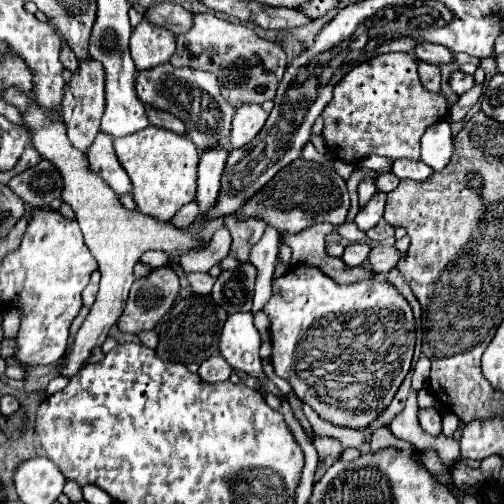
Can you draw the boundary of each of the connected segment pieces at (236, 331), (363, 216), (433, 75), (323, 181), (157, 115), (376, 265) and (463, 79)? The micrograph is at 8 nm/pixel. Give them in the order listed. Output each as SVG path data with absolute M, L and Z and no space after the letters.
M237 312L231 314L223 326L219 350L221 356L241 372L251 374L253 378L261 380L261 386L281 398L281 390L267 378L267 374L261 370L261 356L259 356L261 338L257 328L253 326L253 314L251 312Z
M375 196L371 198L371 202L357 214L355 224L367 232L369 228L373 228L381 218L383 218L383 204L385 204L385 196Z
M419 62L419 78L421 78L421 84L423 84L425 90L429 90L429 92L439 92L439 86L441 86L439 66Z
M303 158L293 160L289 166L279 170L273 180L269 180L255 196L245 200L245 204L235 212L237 220L259 218L267 226L277 228L279 234L301 232L303 228L317 222L343 224L349 210L349 194L345 180L335 172L331 164L309 162Z
M147 106L147 116L149 116L149 122L153 126L165 128L165 130L171 130L171 132L177 132L177 134L185 134L187 132L183 128L183 122L179 122L177 116L173 116L169 112L163 112L163 110L157 110L153 106Z
M377 244L371 248L363 266L371 268L375 274L387 274L391 268L395 268L399 258L401 258L401 252L397 252L395 248L387 248L387 246Z
M455 70L455 72L449 76L449 86L451 86L451 90L453 90L455 94L465 94L467 90L473 88L473 76Z

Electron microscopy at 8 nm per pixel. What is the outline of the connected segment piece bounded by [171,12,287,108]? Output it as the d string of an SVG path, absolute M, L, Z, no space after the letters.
M203 12L195 14L193 26L177 36L177 50L171 56L171 64L213 72L219 76L223 98L239 108L243 104L263 104L265 100L273 100L287 60L279 44L255 36L249 26L221 20L211 12Z

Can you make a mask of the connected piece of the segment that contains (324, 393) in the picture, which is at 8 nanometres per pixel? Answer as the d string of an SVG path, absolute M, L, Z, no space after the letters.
M293 266L287 274L273 278L279 292L271 292L265 312L271 316L273 372L285 378L297 398L309 404L333 426L367 428L393 400L409 372L415 346L415 320L407 300L387 280L367 280L341 286L311 266Z

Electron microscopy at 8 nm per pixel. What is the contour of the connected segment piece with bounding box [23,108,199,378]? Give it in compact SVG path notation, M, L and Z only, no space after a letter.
M29 108L27 112L23 112L23 118L29 126L31 140L33 140L33 146L37 148L37 152L59 168L59 172L63 176L63 184L65 184L63 200L75 210L77 222L85 236L85 244L89 246L91 254L95 256L95 260L99 264L99 272L101 272L97 300L91 306L91 312L85 318L85 322L81 324L79 332L75 334L73 352L69 354L67 362L65 364L61 362L61 366L59 366L59 374L71 378L71 376L75 376L75 372L79 372L79 368L85 366L85 360L89 358L91 348L101 346L105 342L109 328L121 316L125 302L127 302L129 288L135 280L133 268L139 262L139 256L147 250L175 252L175 250L197 248L199 236L179 230L171 222L161 222L161 220L149 218L137 210L127 212L123 208L123 204L119 200L115 200L115 194L111 194L111 188L107 188L107 184L103 184L103 180L99 180L99 176L95 176L91 172L91 168L87 168L85 154L81 154L77 148L71 146L71 142L67 140L67 134L65 134L65 124L51 122L49 114L51 112L43 112L39 108Z

